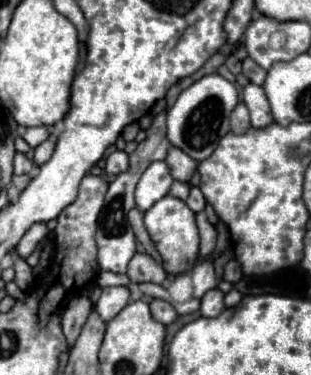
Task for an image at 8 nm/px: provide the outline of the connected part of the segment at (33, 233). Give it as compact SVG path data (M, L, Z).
M39 222L39 224L33 224L25 234L23 234L23 238L19 240L19 244L17 244L17 252L19 252L19 256L21 258L27 258L33 250L35 250L35 246L37 246L37 242L39 240L43 240L45 236L47 236L47 224L45 222Z

